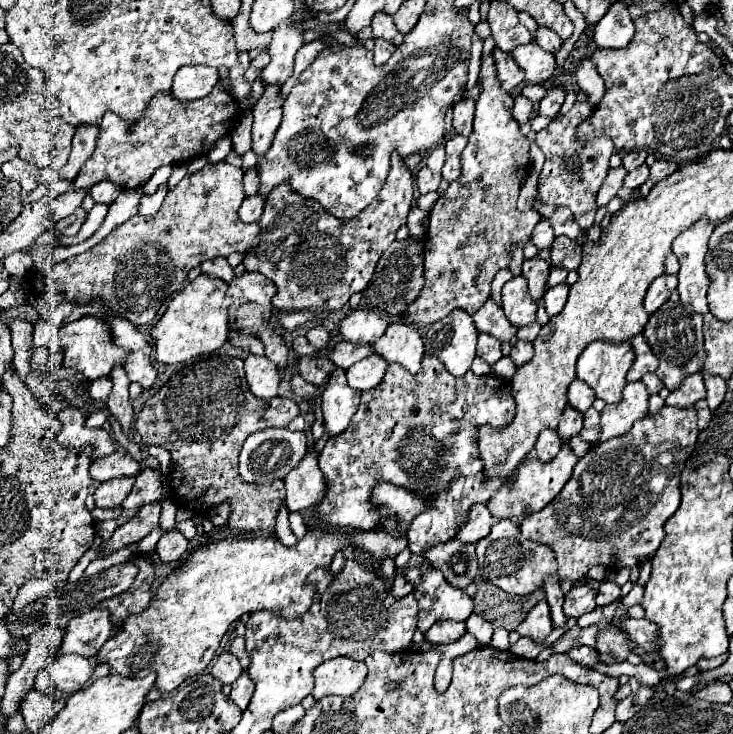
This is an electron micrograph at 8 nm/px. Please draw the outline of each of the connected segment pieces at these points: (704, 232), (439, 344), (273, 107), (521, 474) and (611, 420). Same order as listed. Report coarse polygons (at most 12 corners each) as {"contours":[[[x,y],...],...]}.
{"contours":[[[707,217],[674,239],[680,301],[708,313]],[[464,309],[432,323],[426,355],[460,377],[476,357]],[[280,85],[252,109],[252,149],[262,157],[282,119]],[[566,445],[544,463],[524,459],[516,483],[488,509],[520,525],[544,509],[578,463]],[[642,381],[624,387],[624,399],[604,407],[598,443],[628,433],[648,415]]]}

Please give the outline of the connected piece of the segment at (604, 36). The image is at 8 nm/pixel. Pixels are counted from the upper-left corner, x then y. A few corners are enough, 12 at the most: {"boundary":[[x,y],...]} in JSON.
{"boundary":[[616,1],[594,29],[602,49],[620,49],[634,37],[624,1]]}

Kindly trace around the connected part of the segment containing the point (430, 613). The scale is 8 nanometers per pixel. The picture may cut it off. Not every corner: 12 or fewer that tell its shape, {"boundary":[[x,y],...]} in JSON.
{"boundary":[[422,569],[414,587],[420,631],[436,621],[466,621],[472,597],[442,571]]}

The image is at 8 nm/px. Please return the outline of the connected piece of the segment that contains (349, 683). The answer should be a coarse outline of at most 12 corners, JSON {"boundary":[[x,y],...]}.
{"boundary":[[348,657],[314,671],[312,697],[350,697],[366,679],[366,663]]}

